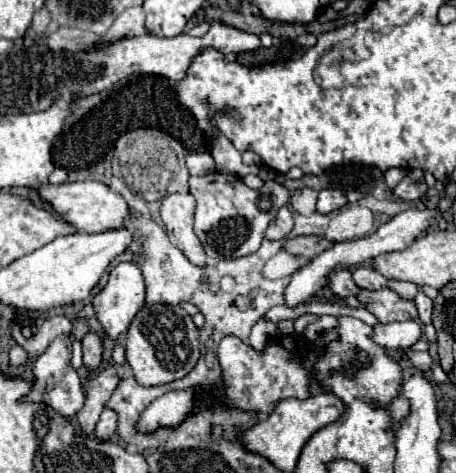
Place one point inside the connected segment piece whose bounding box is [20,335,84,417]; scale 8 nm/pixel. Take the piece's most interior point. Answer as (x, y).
(55, 383)

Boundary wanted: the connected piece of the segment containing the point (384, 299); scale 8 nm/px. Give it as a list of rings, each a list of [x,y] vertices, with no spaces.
[[[382,287],[378,291],[366,291],[360,289],[356,299],[368,309],[380,323],[394,323],[394,321],[408,321],[416,319],[418,311],[414,301],[402,299],[396,291],[390,291],[388,287]]]

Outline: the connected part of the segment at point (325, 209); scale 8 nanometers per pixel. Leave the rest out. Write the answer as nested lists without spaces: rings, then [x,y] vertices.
[[[322,189],[318,193],[318,203],[316,203],[316,211],[326,215],[332,213],[334,209],[340,209],[348,203],[348,199],[344,197],[344,193],[340,189]]]

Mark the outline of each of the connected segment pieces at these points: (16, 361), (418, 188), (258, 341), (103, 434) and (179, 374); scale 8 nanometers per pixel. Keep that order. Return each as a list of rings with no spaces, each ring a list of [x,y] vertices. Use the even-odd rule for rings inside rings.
[[[19,345],[13,346],[9,351],[9,363],[12,366],[20,366],[25,364],[28,359],[27,352]]]
[[[404,177],[402,183],[400,183],[392,193],[394,193],[396,197],[404,199],[404,201],[418,201],[418,199],[422,199],[422,197],[426,195],[426,191],[428,191],[428,185],[426,185],[424,179],[414,183],[410,177]]]
[[[258,319],[256,325],[252,327],[252,333],[250,333],[250,345],[256,351],[262,351],[266,347],[268,339],[276,339],[276,333],[278,333],[278,325],[276,323],[266,321],[266,319]]]
[[[106,407],[106,409],[102,411],[102,415],[100,415],[100,421],[98,421],[98,425],[96,425],[94,435],[96,435],[98,439],[108,439],[108,437],[116,431],[116,423],[118,423],[118,415],[114,415],[114,409]]]
[[[146,305],[130,323],[126,359],[140,385],[164,385],[174,379],[182,379],[194,369],[200,357],[198,345],[198,327],[180,305]]]

